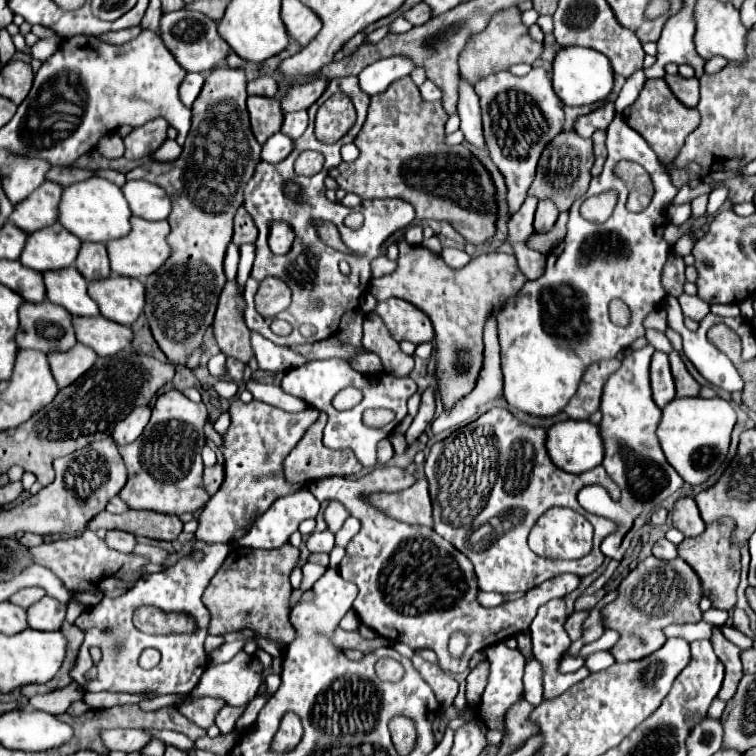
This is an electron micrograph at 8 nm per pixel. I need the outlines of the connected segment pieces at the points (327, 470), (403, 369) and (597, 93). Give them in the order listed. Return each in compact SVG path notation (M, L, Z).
M319 415L319 419L305 431L305 435L301 437L301 441L295 445L295 449L285 457L285 479L287 483L299 483L299 485L309 485L311 481L323 479L323 477L333 477L333 475L341 475L341 477L349 477L349 475L357 475L363 467L361 463L355 459L353 451L333 451L327 449L321 443L323 437L323 427L327 423L327 415Z
M375 313L364 316L363 347L379 355L383 369L395 377L405 377L413 369L413 357L399 349L399 343L391 337L387 327L383 327L383 319L379 319Z
M563 47L553 61L553 89L565 105L593 105L605 101L613 89L613 67L605 55L585 47Z

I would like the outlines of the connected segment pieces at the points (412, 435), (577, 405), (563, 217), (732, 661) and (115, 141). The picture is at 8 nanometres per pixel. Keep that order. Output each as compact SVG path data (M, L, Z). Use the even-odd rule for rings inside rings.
M425 389L421 393L421 405L419 405L417 417L415 417L413 425L405 433L405 439L407 439L409 447L419 439L419 435L425 431L425 427L433 421L433 413L435 413L435 395L433 395L431 389Z
M611 359L611 361L595 363L585 371L577 393L573 395L573 399L565 407L565 413L569 415L569 419L585 421L595 411L599 411L599 403L601 403L601 395L603 395L603 383L619 367L621 367L621 361Z
M567 211L561 213L557 223L555 223L555 227L551 231L547 231L547 233L533 233L529 237L529 241L527 241L527 247L535 249L539 253L549 253L553 247L557 247L567 235L567 227L565 227L567 225L567 215L569 215Z
M719 629L713 632L711 643L719 661L725 665L725 679L723 679L723 687L721 687L721 691L717 695L717 699L727 703L735 695L737 685L739 685L739 681L743 677L741 659L739 659L741 649L730 643Z
M117 131L113 133L107 133L103 139L99 139L97 143L97 151L107 157L107 159L117 159L117 157L123 157L123 151L125 151L125 145L123 145L123 139Z

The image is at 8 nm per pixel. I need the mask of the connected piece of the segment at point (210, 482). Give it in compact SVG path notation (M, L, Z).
M221 465L205 467L205 471L203 471L203 489L207 491L207 495L213 495L219 489L219 485L223 483L223 477L225 477L225 473L223 473Z

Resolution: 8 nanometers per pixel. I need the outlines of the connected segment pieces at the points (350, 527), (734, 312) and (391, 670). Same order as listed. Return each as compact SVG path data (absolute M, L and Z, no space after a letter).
M349 517L345 523L343 523L343 527L335 533L335 545L341 545L341 547L345 547L357 533L359 533L359 529L361 529L361 523L359 523L359 519L355 519L355 517Z
M711 305L711 313L717 313L721 317L739 317L741 315L737 305Z
M383 657L379 659L379 663L375 665L377 677L383 681L399 681L403 679L403 665L391 657Z

